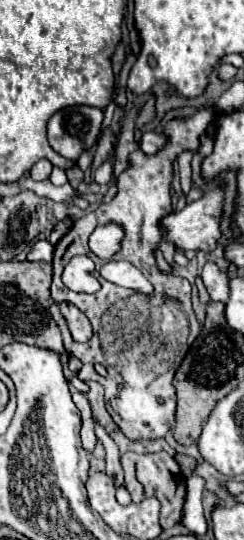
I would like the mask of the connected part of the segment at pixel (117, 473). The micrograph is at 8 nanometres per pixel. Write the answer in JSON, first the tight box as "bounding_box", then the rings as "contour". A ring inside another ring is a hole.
{"bounding_box":[93,417,123,485],"contour":[[[93,417],[93,423],[95,423],[95,435],[99,437],[99,441],[103,443],[105,447],[105,453],[107,453],[107,469],[105,473],[115,481],[115,485],[123,485],[123,469],[121,469],[121,463],[119,463],[119,449],[115,445],[115,441],[109,437],[109,433],[99,425],[99,421]]]}

